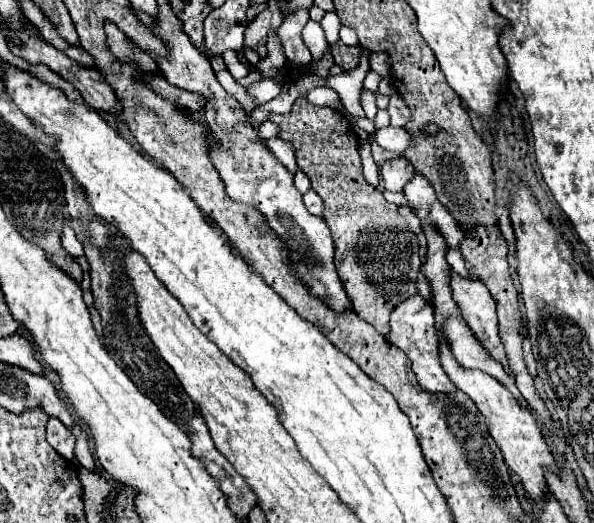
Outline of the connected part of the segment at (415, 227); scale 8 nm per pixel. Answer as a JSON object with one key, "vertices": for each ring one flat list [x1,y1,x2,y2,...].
{"vertices":[[398,206,398,212,404,216,408,228,412,228,412,232,416,232,416,238,418,238,418,244,420,244,420,258,424,262,426,260,426,236,424,236,424,230,422,230,422,224,420,224,418,216,408,206]]}

